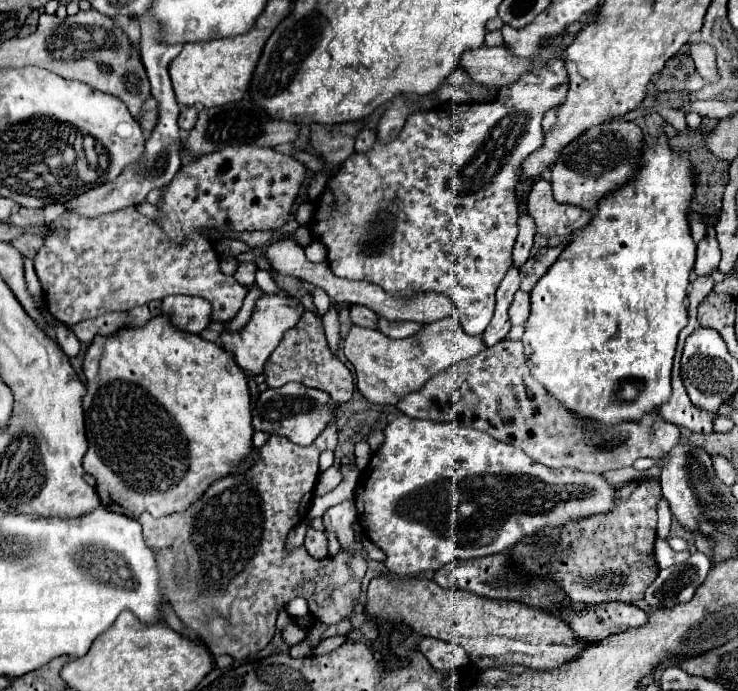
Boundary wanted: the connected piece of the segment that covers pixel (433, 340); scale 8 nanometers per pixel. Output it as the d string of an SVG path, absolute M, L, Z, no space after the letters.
M444 318L424 324L418 334L406 340L392 340L378 330L352 326L344 340L344 354L354 364L356 386L360 394L380 406L396 406L402 396L422 390L422 386L440 370L448 370L452 364L472 358L482 350L486 350L482 334L466 334L456 318Z

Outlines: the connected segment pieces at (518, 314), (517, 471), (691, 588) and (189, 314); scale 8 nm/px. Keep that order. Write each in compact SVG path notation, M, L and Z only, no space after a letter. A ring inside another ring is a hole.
M518 290L516 298L514 298L512 306L510 306L510 322L512 322L512 326L524 324L528 314L530 314L530 294Z
M398 416L384 428L384 442L372 454L366 474L360 474L356 486L358 524L364 522L364 534L386 554L386 568L398 576L418 576L428 570L440 570L452 560L470 560L510 550L524 536L534 536L540 526L560 528L594 514L610 512L616 506L618 486L606 478L574 468L546 468L534 462L522 450L498 442L490 434L462 428L456 424L438 424Z
M694 552L686 564L676 564L660 570L654 584L646 590L644 600L650 608L672 608L690 602L698 586L706 580L712 564L702 552Z
M166 296L160 306L160 312L168 316L178 330L190 334L200 334L208 326L210 310L210 302L198 296Z

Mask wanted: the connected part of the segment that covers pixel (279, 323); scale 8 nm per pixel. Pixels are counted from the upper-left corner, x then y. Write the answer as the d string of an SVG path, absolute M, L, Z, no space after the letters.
M264 294L256 302L256 308L254 308L254 314L250 318L250 324L246 324L246 328L242 332L238 332L238 334L222 332L224 350L228 350L230 354L234 354L234 358L236 358L236 362L238 362L238 366L242 370L258 376L258 374L264 372L266 360L276 350L276 346L282 342L286 330L292 330L300 322L302 312L304 312L302 304L300 302L290 304L284 294L280 294L280 296L268 296L268 294Z

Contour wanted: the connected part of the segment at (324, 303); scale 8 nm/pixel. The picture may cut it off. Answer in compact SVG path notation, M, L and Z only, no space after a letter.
M312 288L312 300L314 300L314 306L316 306L316 310L320 312L320 314L324 314L326 310L328 310L328 306L330 306L330 298L328 298L328 294L322 290L322 288Z

